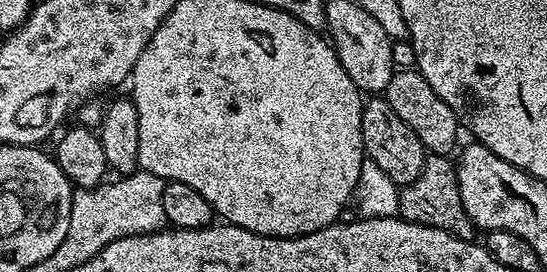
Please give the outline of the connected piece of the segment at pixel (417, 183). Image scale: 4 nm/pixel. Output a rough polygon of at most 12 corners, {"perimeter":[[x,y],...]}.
{"perimeter":[[427,156],[401,186],[403,221],[476,237],[460,201],[458,171]]}

